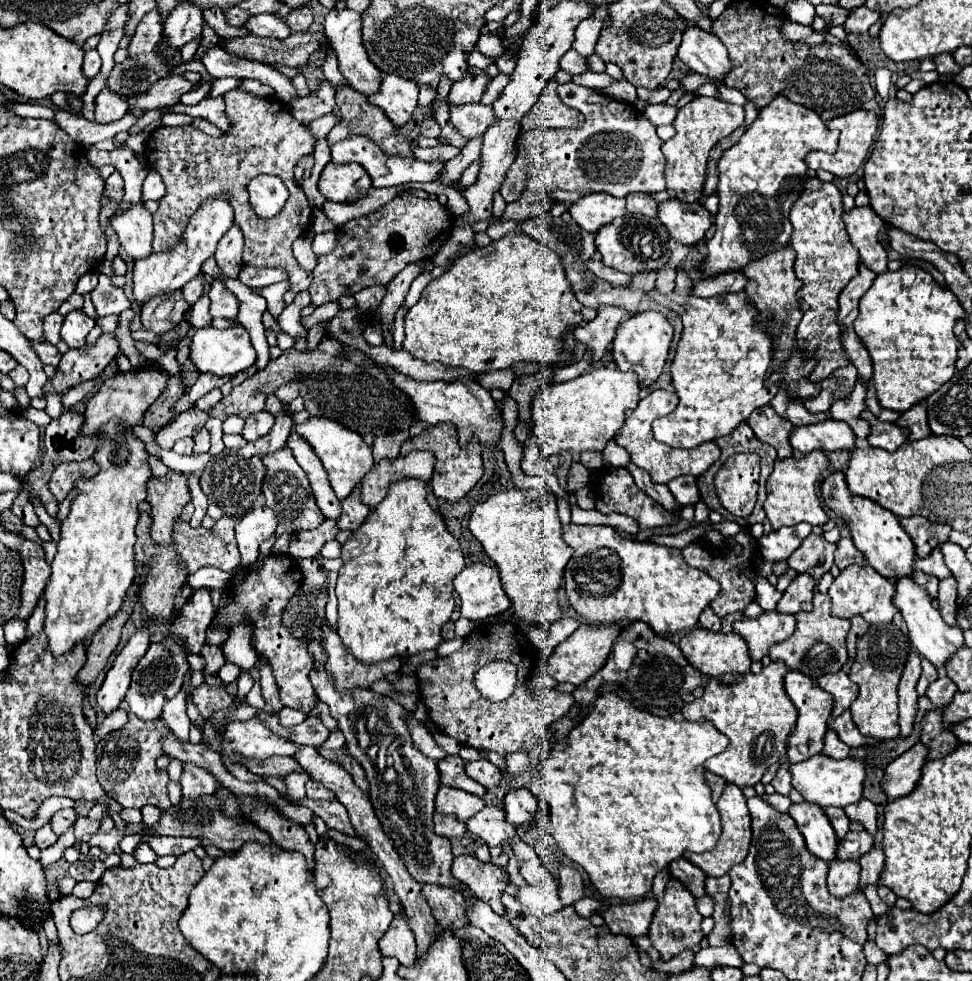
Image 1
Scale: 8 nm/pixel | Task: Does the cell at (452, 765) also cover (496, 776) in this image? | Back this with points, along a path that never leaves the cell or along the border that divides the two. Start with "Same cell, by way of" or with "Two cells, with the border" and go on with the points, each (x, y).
Two cells, with the border (467, 762), (465, 766), (466, 775), (480, 783), (489, 794)

